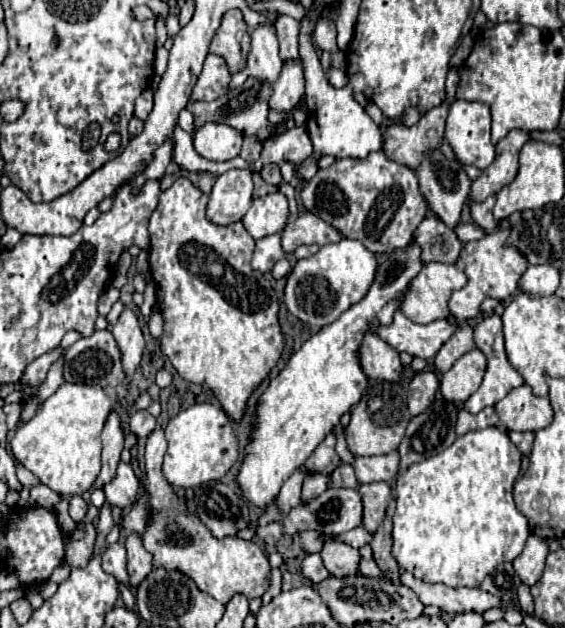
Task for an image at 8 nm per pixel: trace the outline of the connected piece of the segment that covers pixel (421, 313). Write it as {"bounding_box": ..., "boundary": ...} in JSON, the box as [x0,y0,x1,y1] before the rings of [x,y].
{"bounding_box":[401,262,467,324],"boundary":[[[427,262],[419,270],[419,274],[409,282],[409,286],[401,298],[401,310],[409,320],[413,320],[417,324],[429,324],[439,318],[449,318],[447,300],[453,290],[459,290],[465,284],[467,284],[467,278],[457,266],[443,264],[443,262]]]}

